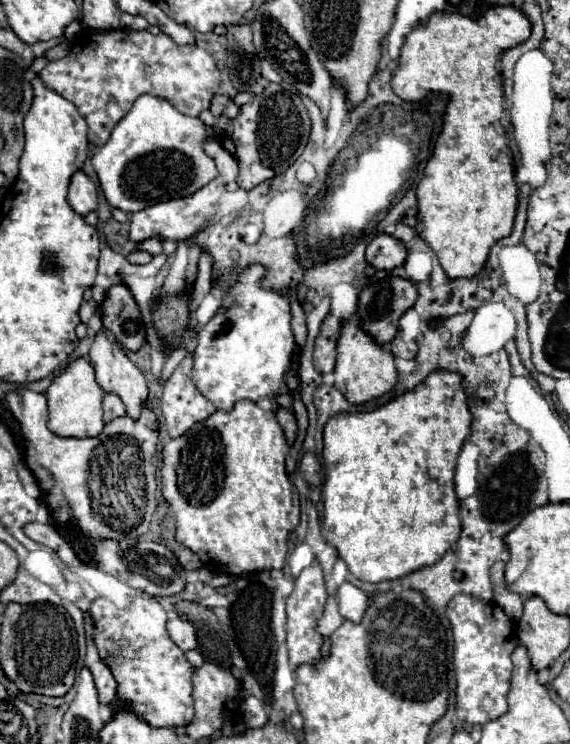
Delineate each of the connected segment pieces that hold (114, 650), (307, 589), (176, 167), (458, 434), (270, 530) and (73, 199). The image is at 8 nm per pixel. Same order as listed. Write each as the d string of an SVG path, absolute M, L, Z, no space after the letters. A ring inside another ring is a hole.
M128 596L126 606L118 608L106 598L96 598L86 614L92 622L92 638L100 660L104 660L104 664L112 668L112 676L116 676L116 700L108 704L110 712L136 712L136 716L154 728L188 726L194 720L194 666L170 640L166 632L168 618L158 600L150 596Z
M314 560L310 566L306 566L302 570L302 574L296 578L294 582L294 590L286 600L286 646L288 646L288 658L290 658L290 668L294 670L298 664L304 662L318 662L320 656L320 644L322 644L322 636L314 630L318 618L322 616L324 604L326 604L326 586L324 586L324 578L322 578L322 568L318 566L318 562Z
M150 94L140 96L134 102L132 110L116 124L108 142L92 158L92 166L98 174L98 180L100 180L100 186L108 204L124 212L138 212L152 204L168 202L174 198L184 198L184 196L198 192L200 188L204 188L204 184L208 184L210 180L218 176L214 160L204 152L204 142L208 138L210 134L200 118L180 114L164 98L150 96Z
M442 368L432 372L416 388L392 398L384 406L378 406L370 412L340 412L340 414L332 416L332 420L328 420L328 424L324 428L324 452L322 452L324 466L326 466L326 482L324 482L322 496L318 502L318 514L320 514L322 534L336 548L338 556L348 564L348 570L356 578L360 578L364 582L382 582L382 580L402 578L418 568L436 564L458 542L460 532L462 532L462 522L460 522L460 502L454 492L454 470L456 470L456 460L462 450L462 444L470 434L470 422L472 422L472 414L468 408L462 376L458 372L448 372Z
M248 400L236 402L230 412L224 412L224 410L214 412L204 422L194 424L184 436L174 438L164 446L164 450L162 450L164 466L162 466L162 472L160 472L162 494L164 494L166 502L170 504L170 510L174 512L174 518L176 518L176 540L180 544L184 544L186 548L190 548L192 552L196 552L208 570L222 572L222 568L224 568L228 574L246 574L246 572L260 572L260 570L282 570L286 566L290 532L296 530L296 526L300 524L300 496L298 496L296 486L288 480L288 474L286 474L286 468L284 468L286 454L288 454L288 444L286 444L286 438L284 438L284 430L280 428L276 416L272 412L264 412L254 402L248 402Z
M78 170L72 176L70 188L68 188L68 202L80 216L86 216L88 212L96 210L98 192L96 192L94 182L90 180L90 176L84 170Z

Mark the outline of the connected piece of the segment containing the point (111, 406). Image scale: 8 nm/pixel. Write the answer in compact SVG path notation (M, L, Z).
M106 392L104 394L104 420L112 420L112 418L118 418L118 416L124 416L126 414L126 408L124 408L124 402L112 394L112 392Z

